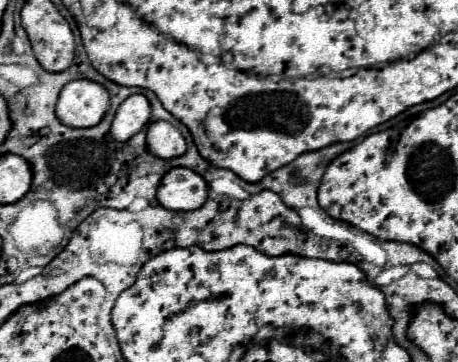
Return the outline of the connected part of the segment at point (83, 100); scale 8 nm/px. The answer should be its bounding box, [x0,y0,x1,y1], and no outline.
[57,80,109,128]

